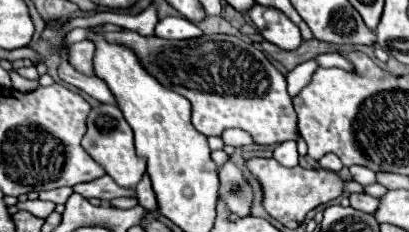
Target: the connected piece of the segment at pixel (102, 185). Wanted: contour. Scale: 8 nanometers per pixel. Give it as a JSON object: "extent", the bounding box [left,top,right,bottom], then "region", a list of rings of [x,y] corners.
{"extent":[73,176,135,202],"region":[[[101,176],[99,180],[77,184],[77,186],[73,186],[73,192],[81,194],[83,198],[99,198],[103,202],[119,198],[119,196],[135,196],[133,188],[123,188],[123,186],[115,184],[115,180],[111,180],[111,176]]]}

